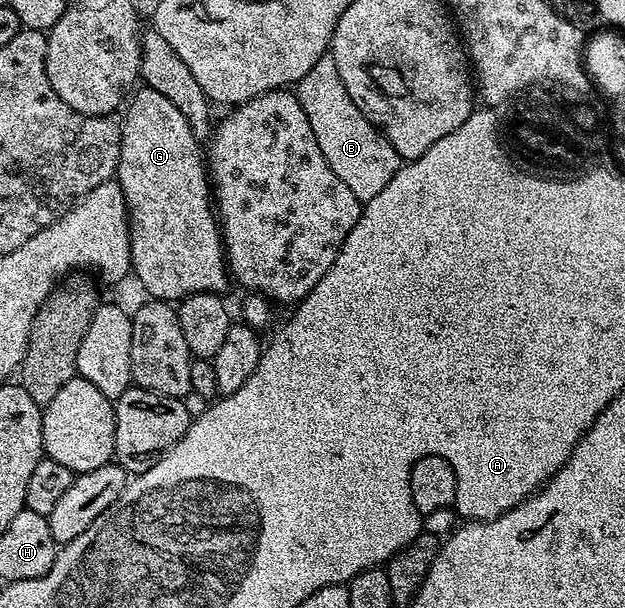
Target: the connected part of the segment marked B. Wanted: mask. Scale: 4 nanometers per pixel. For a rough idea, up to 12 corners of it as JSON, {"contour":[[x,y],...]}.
{"contour":[[333,54],[296,94],[332,173],[376,197],[404,160],[348,97]]}

